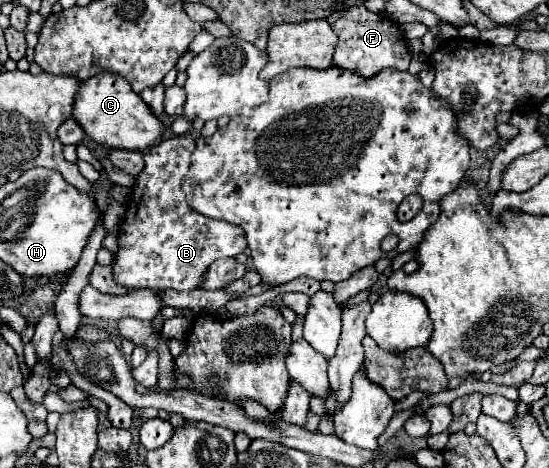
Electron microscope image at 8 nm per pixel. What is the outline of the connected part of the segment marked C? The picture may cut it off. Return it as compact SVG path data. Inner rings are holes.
M114 72L96 74L96 78L80 84L74 98L72 118L82 126L88 138L106 148L146 150L164 132L164 126L154 114L150 114L150 108L142 102L142 98L130 88L130 84L122 76Z

